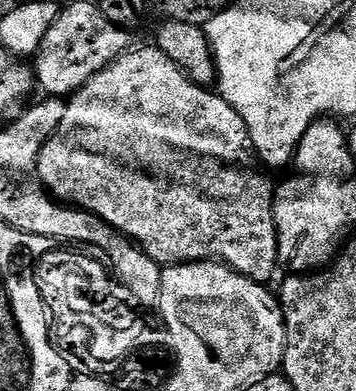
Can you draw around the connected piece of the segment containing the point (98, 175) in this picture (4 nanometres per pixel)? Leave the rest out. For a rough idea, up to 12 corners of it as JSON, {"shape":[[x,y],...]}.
{"shape":[[158,46],[66,101],[39,183],[161,266],[267,282],[241,114]]}

